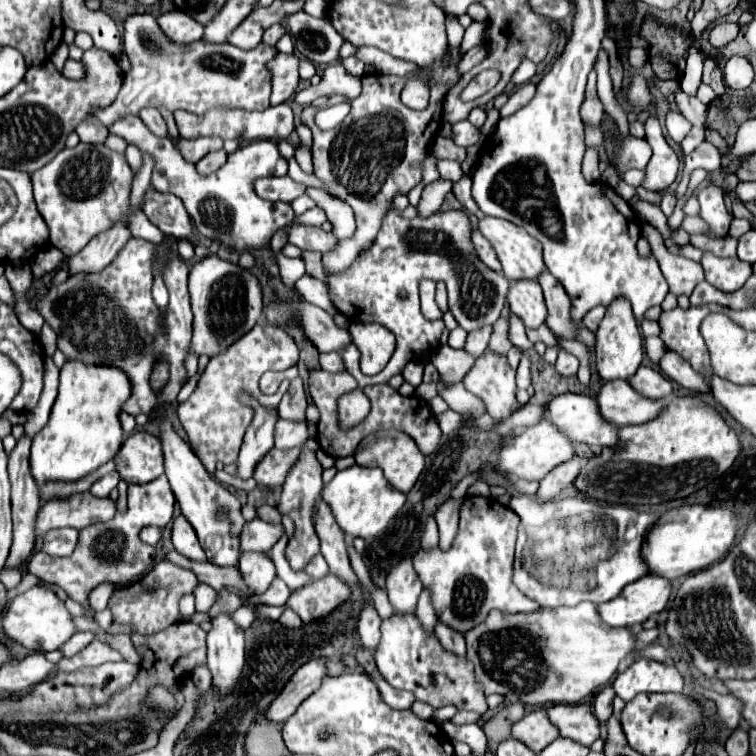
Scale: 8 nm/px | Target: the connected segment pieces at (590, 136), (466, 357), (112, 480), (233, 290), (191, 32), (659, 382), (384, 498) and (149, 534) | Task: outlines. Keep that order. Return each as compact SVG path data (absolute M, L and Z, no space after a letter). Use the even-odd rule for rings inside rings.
M585 124L585 144L593 146L593 148L599 148L601 142L603 142L603 132L599 128L593 130L593 126Z
M441 344L431 356L431 364L439 370L441 382L449 384L459 382L469 372L469 368L475 364L475 356L465 350L453 350L451 346Z
M111 472L111 474L105 474L103 478L99 478L91 488L89 488L89 492L93 494L93 496L99 496L99 498L107 498L109 496L109 492L113 490L113 488L117 488L117 484L119 484L119 472Z
M207 256L199 260L191 272L189 272L189 294L191 294L191 308L193 308L193 340L191 340L191 352L213 356L215 352L223 352L223 348L231 346L235 340L239 340L243 334L247 334L261 318L261 286L259 280L239 264L233 264L229 260L221 260L219 256Z
M167 12L157 18L159 28L163 34L173 42L173 44L193 44L201 40L203 36L203 26L195 22L191 16L185 16L183 12Z
M641 366L629 382L635 384L635 388L639 392L643 392L645 396L651 396L651 398L667 398L673 392L671 380L663 372L659 372L657 368L651 368L651 366Z
M357 464L339 470L335 478L323 488L321 496L331 506L339 528L353 538L371 538L381 534L405 504L405 494L395 490L385 480L381 468L365 468Z
M147 526L141 532L141 540L147 542L147 544L151 544L151 546L155 546L161 540L161 530L157 526Z

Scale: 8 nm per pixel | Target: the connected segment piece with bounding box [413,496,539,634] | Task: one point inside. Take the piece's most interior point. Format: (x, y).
(475, 576)

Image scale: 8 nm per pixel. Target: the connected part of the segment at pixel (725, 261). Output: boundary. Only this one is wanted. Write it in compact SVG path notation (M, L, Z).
M709 250L703 252L701 266L705 270L705 280L723 292L739 290L751 276L751 264L739 258L719 258Z

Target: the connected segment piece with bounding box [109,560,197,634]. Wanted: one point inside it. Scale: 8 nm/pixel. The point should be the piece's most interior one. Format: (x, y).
(150, 605)

